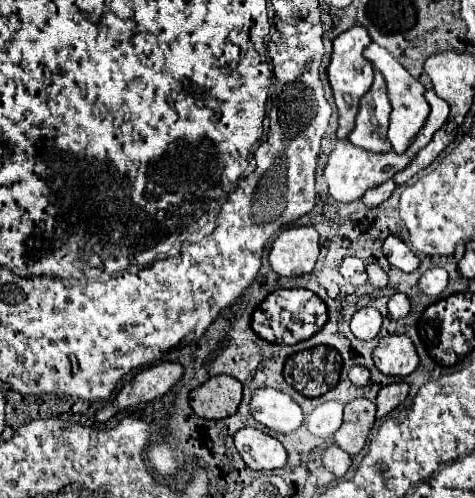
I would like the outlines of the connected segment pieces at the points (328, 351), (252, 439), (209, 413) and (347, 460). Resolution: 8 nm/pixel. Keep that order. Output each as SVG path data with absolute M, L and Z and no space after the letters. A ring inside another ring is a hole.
M316 346L290 356L284 364L284 380L308 398L322 396L338 384L338 356L330 346Z
M256 428L238 430L234 444L246 466L252 470L274 470L286 464L284 446L270 434Z
M214 376L190 394L192 410L206 420L218 420L238 412L242 384L232 376Z
M330 446L330 448L326 450L322 462L324 462L324 466L326 466L330 472L334 472L338 478L342 478L342 476L348 472L348 468L352 466L350 454L346 454L346 452L344 452L342 448L338 448L338 446Z

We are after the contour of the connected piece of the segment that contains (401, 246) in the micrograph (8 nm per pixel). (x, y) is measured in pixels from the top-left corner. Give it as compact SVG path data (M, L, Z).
M388 236L384 240L384 256L388 258L388 262L396 268L400 268L402 272L414 272L420 264L418 256L398 238L398 236Z

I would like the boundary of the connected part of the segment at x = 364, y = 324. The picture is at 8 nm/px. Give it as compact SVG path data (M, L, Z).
M360 308L354 316L352 316L352 334L358 338L358 340L372 340L376 338L376 334L380 332L382 328L382 316L378 310L374 308Z

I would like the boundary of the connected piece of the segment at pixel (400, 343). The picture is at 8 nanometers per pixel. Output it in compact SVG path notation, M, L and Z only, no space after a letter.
M384 336L372 358L376 368L388 376L408 376L420 364L416 348L408 336Z

